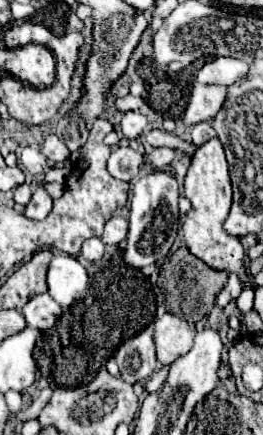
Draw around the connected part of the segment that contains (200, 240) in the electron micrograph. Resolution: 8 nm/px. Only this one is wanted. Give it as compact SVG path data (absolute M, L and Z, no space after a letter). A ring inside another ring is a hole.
M217 137L209 139L205 145L197 147L197 151L193 153L191 167L185 177L185 197L191 201L191 209L183 223L183 241L187 249L193 255L197 255L201 261L205 261L209 267L237 273L241 277L245 273L243 245L239 237L231 237L223 229L223 221L227 219L227 213L231 209L233 193L231 193L231 179L229 179L225 153Z

